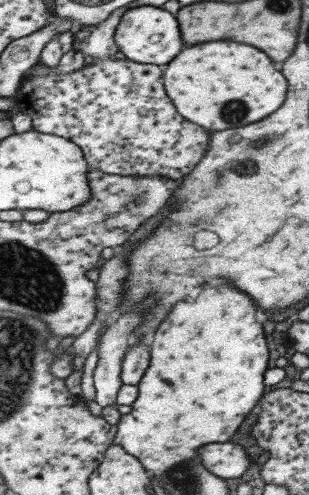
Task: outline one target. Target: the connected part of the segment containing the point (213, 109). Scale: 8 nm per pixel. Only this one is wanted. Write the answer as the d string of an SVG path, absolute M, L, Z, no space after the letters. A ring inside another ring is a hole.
M209 42L187 48L175 64L167 66L165 84L179 114L207 130L227 130L259 122L283 106L289 90L287 78L263 50L239 42Z

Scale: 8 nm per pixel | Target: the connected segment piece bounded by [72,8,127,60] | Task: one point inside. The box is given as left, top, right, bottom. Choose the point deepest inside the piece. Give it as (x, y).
(97, 41)

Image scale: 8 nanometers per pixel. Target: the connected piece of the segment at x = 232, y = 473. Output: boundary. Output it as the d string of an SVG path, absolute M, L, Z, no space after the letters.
M232 441L227 444L211 444L211 448L203 448L201 454L205 467L224 479L241 478L253 464L245 446Z

